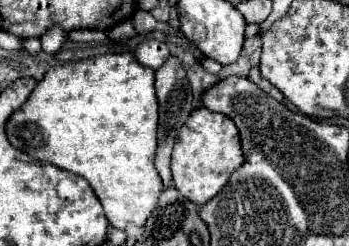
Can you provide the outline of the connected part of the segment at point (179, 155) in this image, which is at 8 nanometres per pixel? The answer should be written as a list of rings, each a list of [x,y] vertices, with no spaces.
[[[200,107],[192,111],[176,139],[172,151],[172,183],[186,199],[190,199],[196,205],[204,205],[218,193],[218,189],[226,187],[230,175],[238,171],[242,163],[244,155],[234,121],[230,117],[224,117],[222,113],[214,113],[206,107]]]

